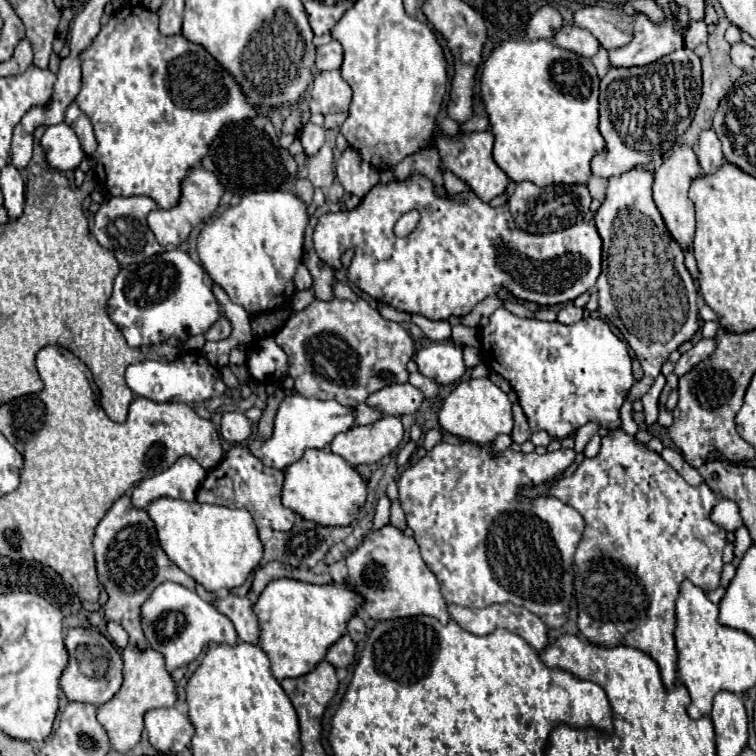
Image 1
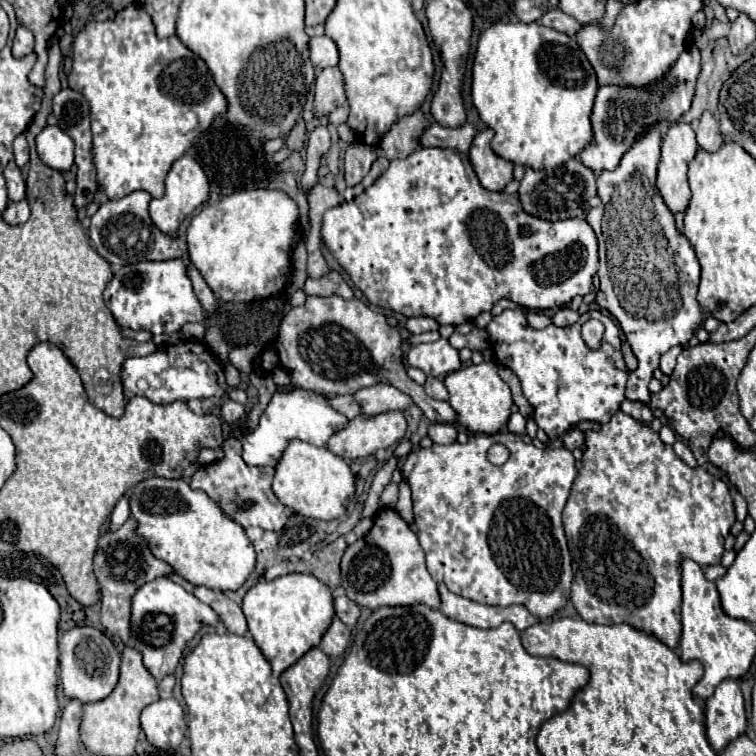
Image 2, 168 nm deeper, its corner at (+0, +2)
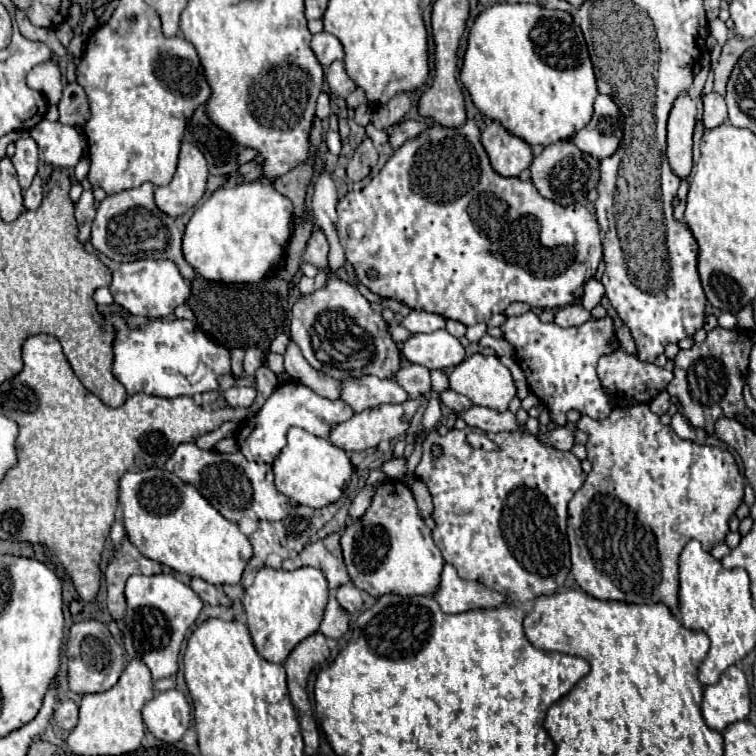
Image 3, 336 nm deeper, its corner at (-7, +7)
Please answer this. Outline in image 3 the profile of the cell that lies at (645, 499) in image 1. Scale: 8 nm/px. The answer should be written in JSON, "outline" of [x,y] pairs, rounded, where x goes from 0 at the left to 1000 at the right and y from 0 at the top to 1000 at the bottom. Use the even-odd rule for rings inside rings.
{"outline":[[[856,534],[813,540],[798,556],[784,556],[771,548],[761,563],[779,577],[774,590],[784,622],[753,664],[750,712],[755,725],[755,759],[763,772],[787,791],[835,799],[877,796],[888,807],[896,807],[896,741],[903,722],[917,712],[935,728],[956,717],[964,704],[964,685],[983,664],[985,635],[972,603],[959,593],[927,590],[917,582],[898,579],[888,563],[872,558],[872,550],[861,545]]]}

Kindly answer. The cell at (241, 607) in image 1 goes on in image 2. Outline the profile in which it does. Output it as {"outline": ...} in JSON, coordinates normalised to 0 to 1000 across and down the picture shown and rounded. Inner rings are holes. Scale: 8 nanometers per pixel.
{"outline":[[[259,776],[257,779],[257,787],[278,800],[294,819],[294,824],[299,827],[299,832],[310,840],[325,840],[328,837],[328,829],[325,829],[325,816],[317,806],[317,800],[307,792],[302,792],[294,782],[280,782],[275,776]]]}

